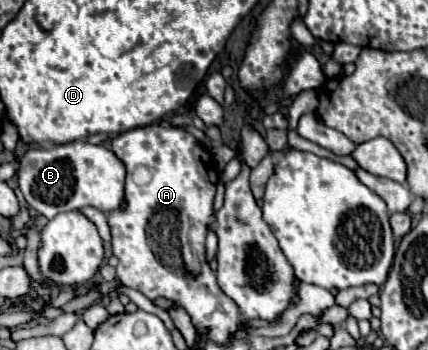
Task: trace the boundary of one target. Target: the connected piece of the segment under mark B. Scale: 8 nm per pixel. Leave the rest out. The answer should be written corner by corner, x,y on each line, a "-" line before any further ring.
73,141
67,145
29,149
19,159
19,189
27,203
47,219
57,213
75,211
91,205
103,213
125,209
125,165
123,161
103,145
91,145
87,141

